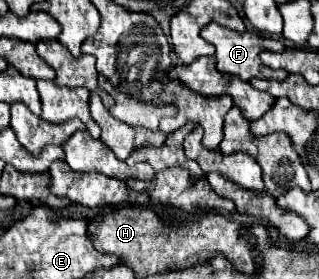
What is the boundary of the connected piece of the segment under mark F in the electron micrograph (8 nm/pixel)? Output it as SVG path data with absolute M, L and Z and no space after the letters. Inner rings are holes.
M215 23L205 25L201 37L217 49L217 71L239 77L241 81L263 77L263 63L259 59L261 48L273 52L282 52L286 48L278 40L259 39L253 31L239 33Z

